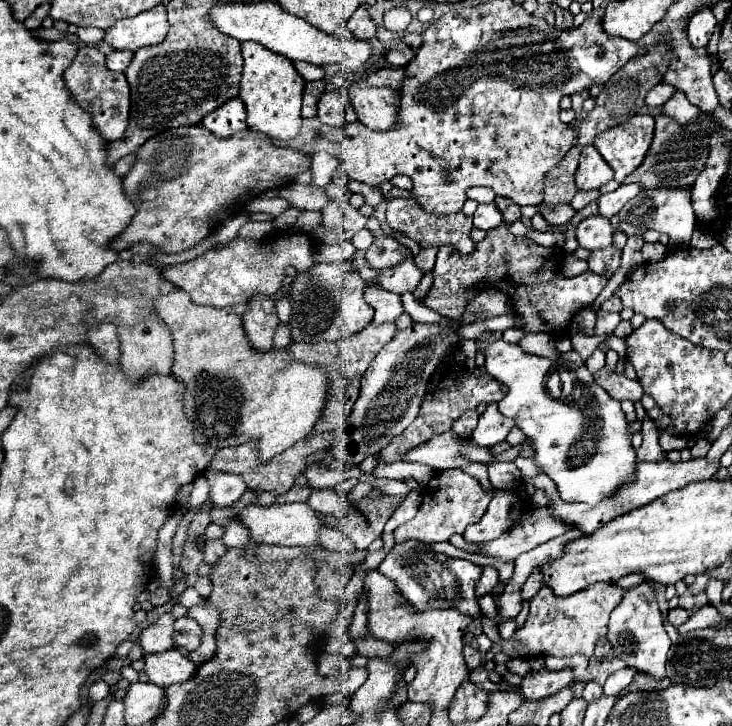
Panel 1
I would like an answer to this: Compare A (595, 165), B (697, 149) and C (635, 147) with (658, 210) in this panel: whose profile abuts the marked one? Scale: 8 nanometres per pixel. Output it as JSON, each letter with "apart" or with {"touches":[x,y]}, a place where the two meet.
{"A":"apart","B":{"touches":[667,188]},"C":"apart"}

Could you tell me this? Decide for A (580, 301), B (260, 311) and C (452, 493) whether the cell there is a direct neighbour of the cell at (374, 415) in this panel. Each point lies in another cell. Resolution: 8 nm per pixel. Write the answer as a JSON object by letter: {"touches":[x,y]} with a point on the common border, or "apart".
{"A":{"touches":[458,317]},"B":"apart","C":"apart"}

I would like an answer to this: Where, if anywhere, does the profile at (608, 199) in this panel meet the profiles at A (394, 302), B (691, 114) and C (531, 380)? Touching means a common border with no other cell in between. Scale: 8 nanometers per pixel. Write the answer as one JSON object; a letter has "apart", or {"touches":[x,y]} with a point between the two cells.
{"A":"apart","B":"apart","C":"apart"}

